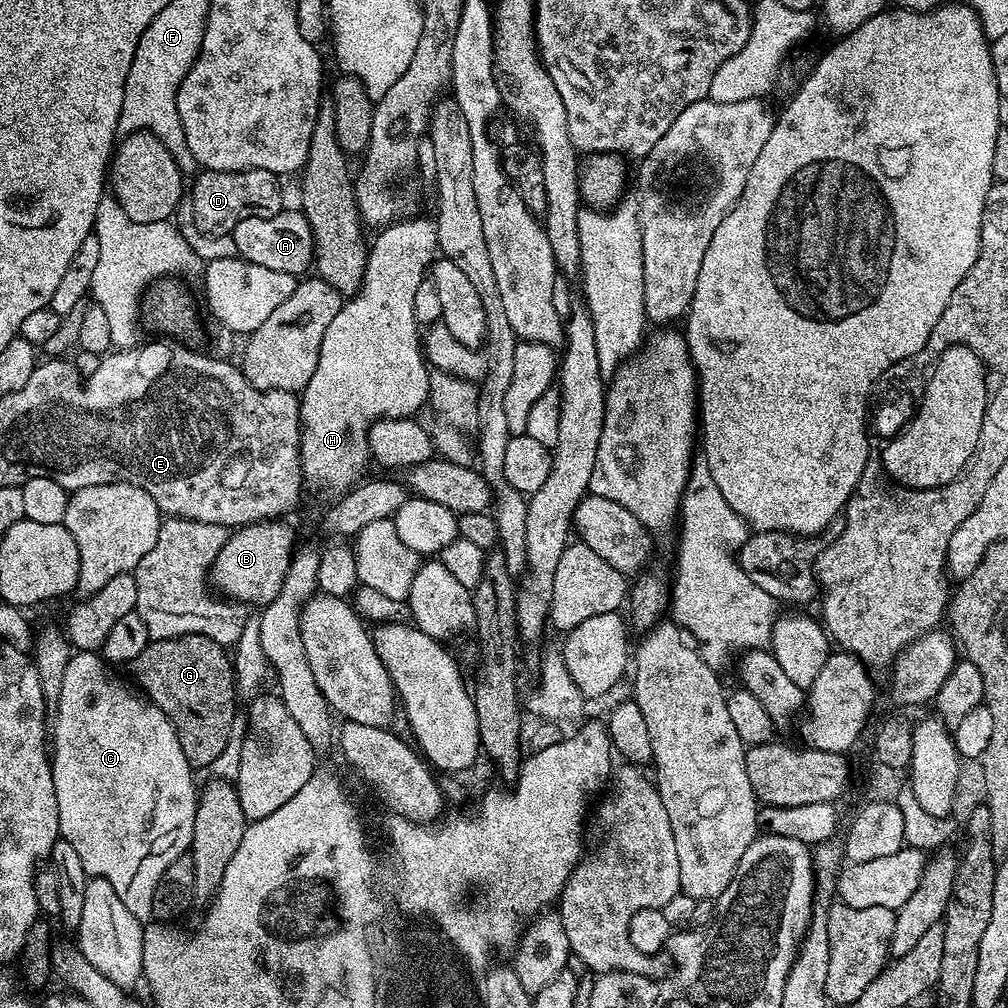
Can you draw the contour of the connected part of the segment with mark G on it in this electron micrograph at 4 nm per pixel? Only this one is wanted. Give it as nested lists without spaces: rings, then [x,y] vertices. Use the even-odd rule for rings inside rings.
[[[186,634],[178,638],[152,640],[130,665],[135,687],[153,700],[158,710],[166,714],[166,718],[170,718],[174,734],[178,734],[178,746],[182,746],[182,754],[186,754],[186,762],[194,770],[211,769],[218,754],[226,750],[229,740],[234,736],[232,723],[236,720],[236,700],[238,701],[236,674],[233,657],[224,652],[227,652],[225,645],[214,642],[214,638],[206,638],[202,634]]]

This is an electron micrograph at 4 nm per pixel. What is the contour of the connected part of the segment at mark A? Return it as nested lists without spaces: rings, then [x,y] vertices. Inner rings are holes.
[[[285,210],[274,214],[274,218],[242,218],[230,234],[230,241],[236,247],[235,255],[267,269],[286,271],[292,275],[304,274],[302,272],[310,268],[314,260],[312,231],[303,211],[295,211]]]

